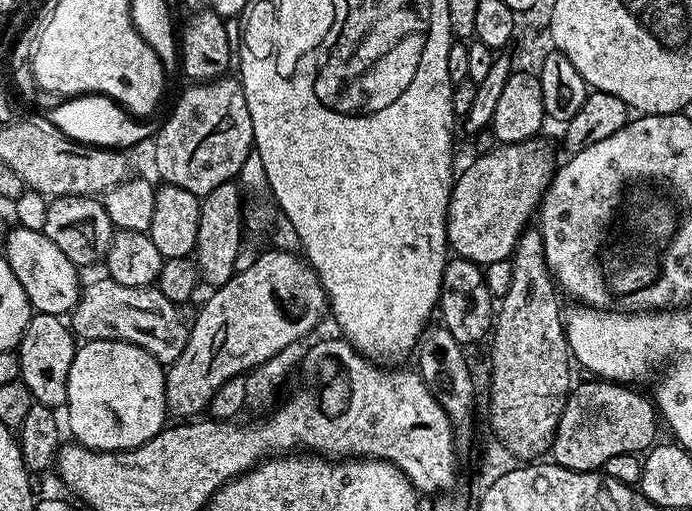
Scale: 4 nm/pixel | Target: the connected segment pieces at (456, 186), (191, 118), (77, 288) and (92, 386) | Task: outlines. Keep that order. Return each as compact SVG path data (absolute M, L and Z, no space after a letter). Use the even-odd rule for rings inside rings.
M541 138L523 140L517 144L500 144L481 152L476 161L455 177L448 203L448 247L461 260L472 260L475 264L487 266L502 262L512 256L520 235L529 227L528 220L537 215L544 191L552 182L558 167L556 152Z
M221 78L207 82L196 82L180 96L180 101L172 108L168 121L159 125L154 137L156 143L156 172L165 184L182 186L182 190L190 190L190 194L203 198L214 190L214 186L222 186L227 180L235 181L240 175L246 158L254 151L252 139L252 123L250 110L246 106L246 94L239 79Z
M13 227L13 232L4 240L2 248L3 256L8 259L10 270L14 270L14 278L22 282L22 290L26 290L26 298L30 301L36 312L42 314L54 314L61 318L67 317L76 309L80 301L82 283L78 266L46 238L44 231L26 230L25 228Z
M89 340L81 343L74 354L74 362L70 366L70 378L68 379L66 413L68 412L68 428L72 431L71 439L84 448L92 448L96 452L126 452L129 448L137 448L145 444L150 438L154 438L159 432L164 431L166 427L164 419L169 419L170 416L168 403L166 402L165 375L165 365L158 363L150 353L138 346L134 346L130 342L122 342L121 340Z

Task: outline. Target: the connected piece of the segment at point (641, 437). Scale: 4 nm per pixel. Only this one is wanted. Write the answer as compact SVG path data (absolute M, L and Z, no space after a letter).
M588 378L585 384L578 383L571 389L568 395L568 401L565 404L565 409L562 410L561 420L558 422L556 437L553 438L553 444L550 449L550 456L555 463L561 464L563 468L569 468L575 472L595 472L603 469L606 458L614 458L614 454L643 454L648 451L649 448L653 447L657 443L658 437L656 437L656 420L658 424L658 413L654 407L653 401L648 400L644 396L639 396L635 392L635 387L625 386L620 382L613 382L611 380L602 380L599 378Z

